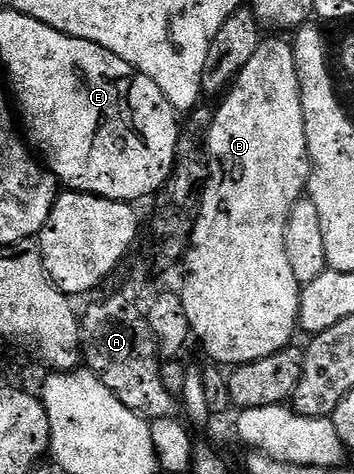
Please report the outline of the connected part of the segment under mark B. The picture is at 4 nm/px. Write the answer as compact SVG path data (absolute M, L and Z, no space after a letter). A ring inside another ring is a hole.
M265 38L260 44L258 53L246 61L240 71L240 76L232 84L230 90L219 100L220 108L212 119L212 128L208 131L208 182L204 185L204 194L200 200L200 216L192 234L192 243L188 247L186 264L188 276L184 279L184 291L181 299L186 309L186 317L192 326L192 335L200 338L204 351L211 362L216 365L239 365L253 363L262 357L270 357L293 342L292 334L297 334L300 322L300 292L301 283L290 270L290 260L286 257L286 221L290 217L290 209L305 194L308 186L308 176L312 174L312 158L308 156L308 137L304 106L300 96L300 64L297 52L284 39Z

